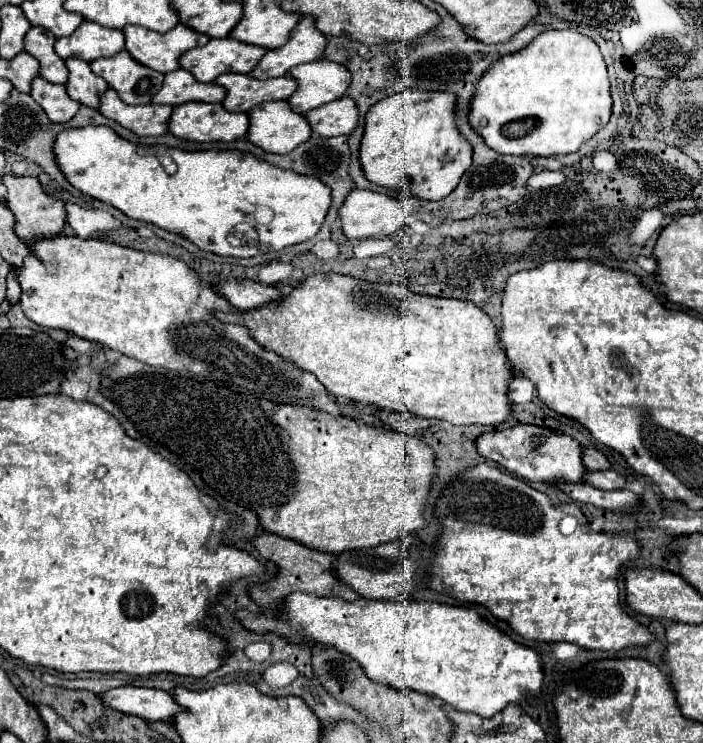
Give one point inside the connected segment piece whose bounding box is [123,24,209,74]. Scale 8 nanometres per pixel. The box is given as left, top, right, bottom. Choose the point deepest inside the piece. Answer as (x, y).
(161, 52)

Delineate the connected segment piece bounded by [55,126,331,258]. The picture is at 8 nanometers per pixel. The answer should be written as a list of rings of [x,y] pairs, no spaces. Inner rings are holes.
[[[87,126],[87,128],[71,128],[57,136],[55,142],[55,158],[67,180],[79,188],[83,194],[103,200],[105,204],[115,206],[123,214],[135,220],[151,222],[159,228],[169,232],[183,234],[193,244],[197,244],[205,252],[213,252],[219,256],[233,256],[233,258],[249,258],[269,250],[281,250],[291,244],[305,242],[313,238],[325,216],[331,208],[331,188],[323,186],[313,176],[299,176],[291,170],[277,168],[257,156],[241,150],[181,150],[169,146],[141,146],[133,144],[111,128],[105,126]],[[163,158],[171,158],[177,166],[175,174],[169,174]],[[237,224],[249,224],[257,232],[257,244],[249,248],[237,248],[227,242],[229,232]]]

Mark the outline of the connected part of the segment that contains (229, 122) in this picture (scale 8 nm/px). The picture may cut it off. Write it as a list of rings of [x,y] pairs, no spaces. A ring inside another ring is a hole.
[[[185,102],[173,108],[169,132],[195,142],[233,142],[247,134],[247,114],[227,112],[223,104]]]

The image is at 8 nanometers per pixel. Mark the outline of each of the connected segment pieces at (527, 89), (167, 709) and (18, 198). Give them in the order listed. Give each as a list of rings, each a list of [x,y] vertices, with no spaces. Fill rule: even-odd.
[[[551,30],[537,36],[521,52],[503,56],[481,76],[469,120],[487,146],[499,154],[555,156],[577,152],[611,120],[611,114],[611,82],[599,46],[575,30]]]
[[[113,688],[103,694],[103,702],[105,706],[111,706],[119,712],[133,714],[151,722],[169,722],[179,712],[183,712],[183,708],[175,702],[169,692],[155,688]]]
[[[5,176],[3,178],[3,184],[7,186],[7,204],[9,204],[9,210],[15,214],[15,232],[21,240],[27,240],[27,242],[33,242],[37,238],[55,238],[61,234],[63,226],[65,226],[65,218],[67,218],[67,212],[65,212],[65,202],[55,198],[53,194],[45,192],[45,188],[41,186],[41,182],[37,178],[19,178],[19,176]]]

